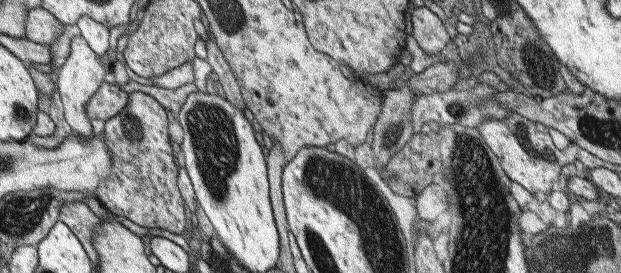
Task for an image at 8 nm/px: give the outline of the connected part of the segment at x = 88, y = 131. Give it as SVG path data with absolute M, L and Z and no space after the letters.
M82 35L73 38L71 43L71 54L66 60L66 63L58 72L59 75L59 90L63 99L65 107L65 116L67 123L72 126L73 133L80 139L94 138L94 131L92 131L92 123L90 123L90 116L87 114L88 102L94 97L97 91L100 91L100 86L106 79L106 73L111 71L111 67L107 70L102 57L96 53L86 38Z

